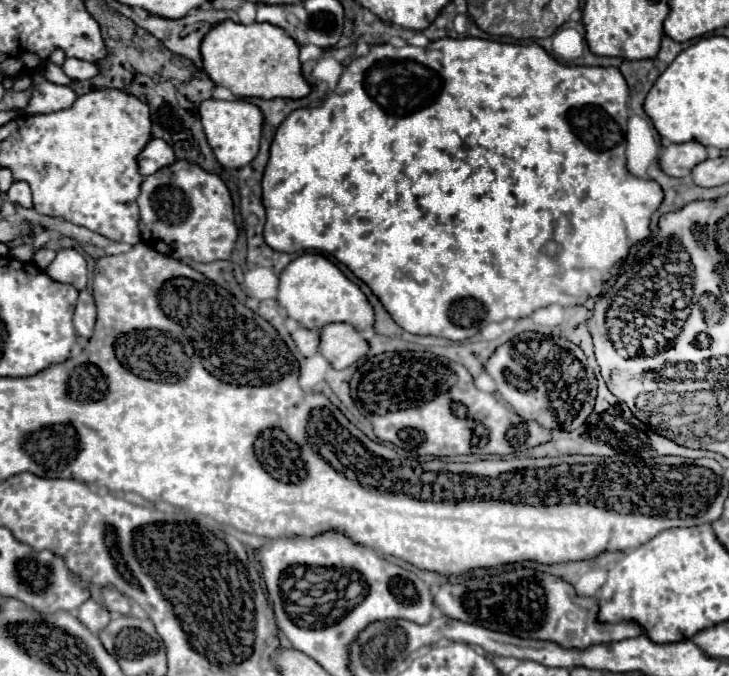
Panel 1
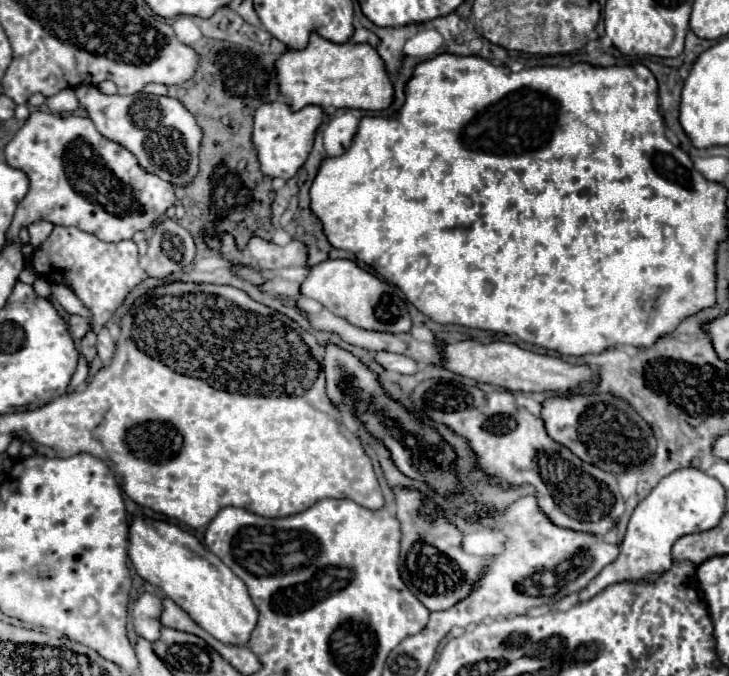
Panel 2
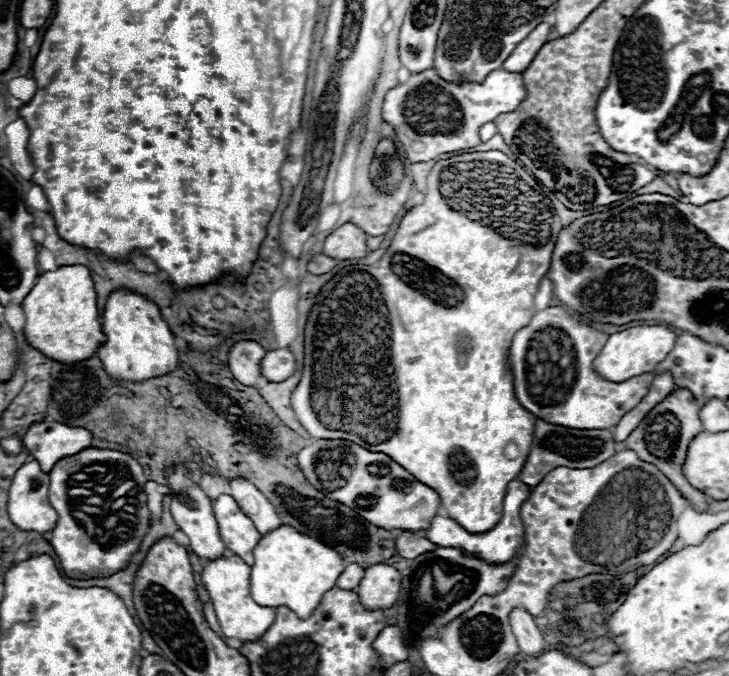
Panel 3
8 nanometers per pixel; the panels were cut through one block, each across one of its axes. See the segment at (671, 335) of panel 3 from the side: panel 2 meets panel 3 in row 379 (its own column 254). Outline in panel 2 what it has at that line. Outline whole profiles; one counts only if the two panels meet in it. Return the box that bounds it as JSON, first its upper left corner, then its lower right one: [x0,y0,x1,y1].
[128,516,258,646]

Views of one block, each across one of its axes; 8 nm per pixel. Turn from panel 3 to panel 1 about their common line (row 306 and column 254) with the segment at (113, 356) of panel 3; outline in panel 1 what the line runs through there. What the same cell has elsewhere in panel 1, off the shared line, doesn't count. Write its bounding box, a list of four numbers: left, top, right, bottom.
[200,100,264,170]

